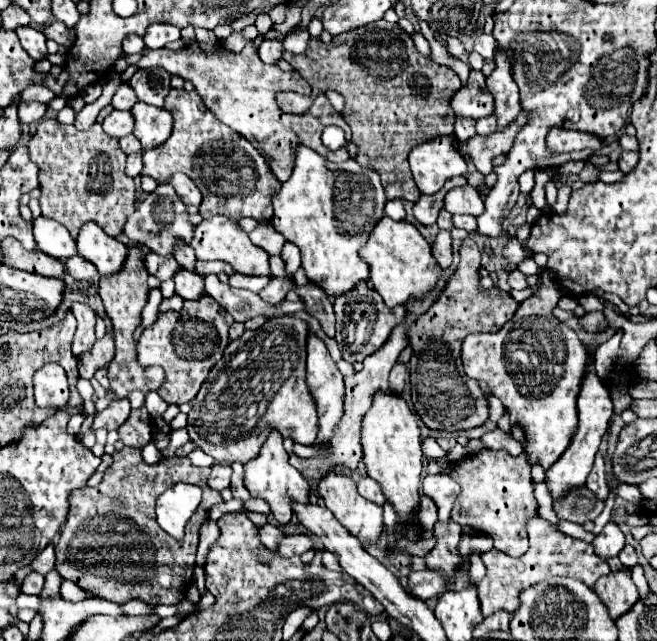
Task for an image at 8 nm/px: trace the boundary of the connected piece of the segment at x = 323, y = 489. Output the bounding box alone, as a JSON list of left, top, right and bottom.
[317,470,383,540]

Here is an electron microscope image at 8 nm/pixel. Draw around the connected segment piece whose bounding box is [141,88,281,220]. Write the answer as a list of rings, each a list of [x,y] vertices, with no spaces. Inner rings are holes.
[[[171,88],[165,98],[165,108],[175,118],[173,132],[161,146],[143,152],[145,166],[141,174],[151,176],[159,184],[163,184],[175,172],[185,172],[189,178],[193,178],[203,194],[203,204],[199,206],[203,218],[225,214],[235,220],[247,216],[255,220],[271,220],[271,194],[277,192],[277,186],[281,186],[281,182],[275,178],[269,164],[253,148],[253,144],[219,122],[195,90],[187,92]]]

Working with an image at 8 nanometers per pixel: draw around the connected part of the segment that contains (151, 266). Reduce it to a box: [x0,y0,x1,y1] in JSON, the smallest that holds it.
[145,252,181,282]

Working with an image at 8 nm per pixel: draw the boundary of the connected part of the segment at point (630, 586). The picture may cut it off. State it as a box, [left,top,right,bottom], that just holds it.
[593,566,639,620]

